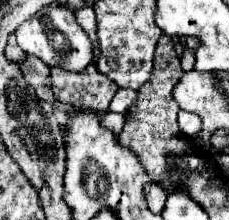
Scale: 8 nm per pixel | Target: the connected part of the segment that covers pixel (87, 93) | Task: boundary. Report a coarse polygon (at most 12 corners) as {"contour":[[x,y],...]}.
{"contour":[[51,68],[57,100],[105,112],[119,89],[97,70]]}

